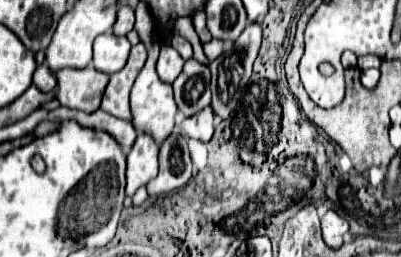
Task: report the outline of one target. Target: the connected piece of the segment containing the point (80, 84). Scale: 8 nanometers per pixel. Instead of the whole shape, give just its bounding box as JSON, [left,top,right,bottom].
[57,65,109,113]

